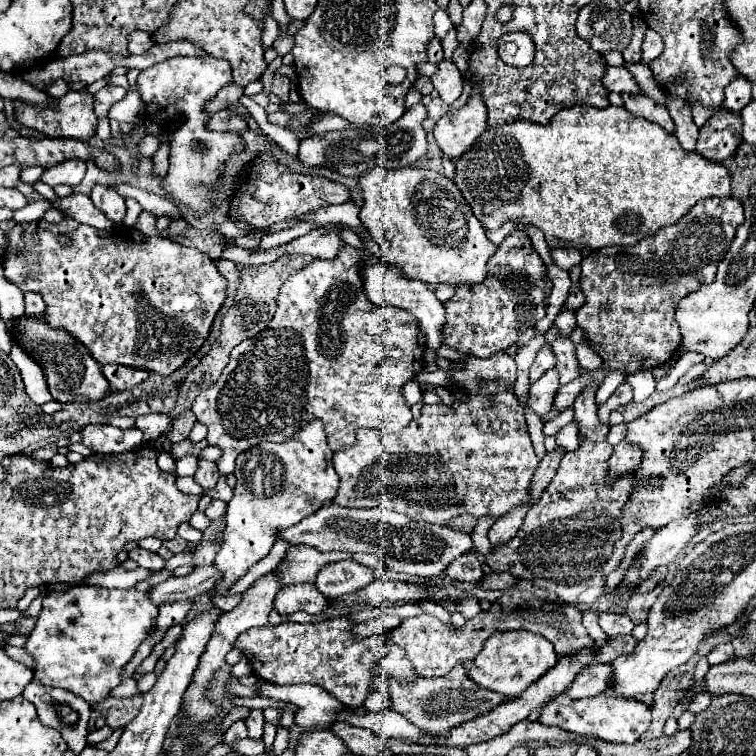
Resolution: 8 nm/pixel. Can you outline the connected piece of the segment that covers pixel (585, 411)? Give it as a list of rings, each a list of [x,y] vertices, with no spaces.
[[[588,387],[574,401],[574,411],[576,411],[574,421],[578,423],[580,433],[588,439],[606,437],[608,429],[610,429],[610,427],[600,425],[600,421],[598,421],[598,415],[596,415],[598,407],[596,407],[596,401],[594,401],[594,393],[596,393],[596,389]]]

